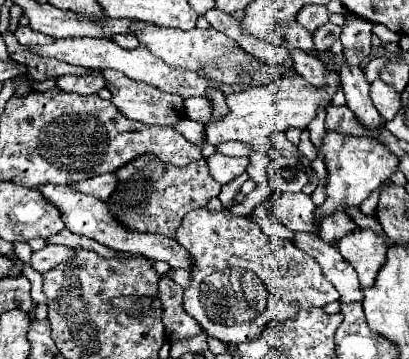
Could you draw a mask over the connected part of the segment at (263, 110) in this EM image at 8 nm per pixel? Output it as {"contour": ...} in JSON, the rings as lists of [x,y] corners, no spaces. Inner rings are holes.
{"contour":[[[329,71],[327,79],[325,79],[325,87],[317,89],[313,87],[309,81],[305,81],[303,77],[295,77],[295,79],[279,79],[267,87],[253,87],[249,91],[243,93],[233,93],[227,97],[227,105],[229,105],[229,115],[225,119],[219,121],[211,121],[205,127],[205,137],[207,143],[217,145],[223,141],[243,141],[251,146],[249,156],[250,164],[246,169],[249,179],[253,179],[257,183],[255,191],[249,193],[245,197],[243,203],[235,205],[233,209],[229,209],[233,215],[249,215],[253,211],[253,207],[257,207],[259,203],[263,203],[271,191],[269,191],[269,183],[265,181],[265,169],[269,165],[269,151],[271,151],[271,143],[269,143],[269,135],[275,131],[287,131],[289,127],[297,127],[297,129],[307,129],[307,125],[315,119],[315,115],[325,109],[333,95],[337,93],[341,85],[339,73]]]}

